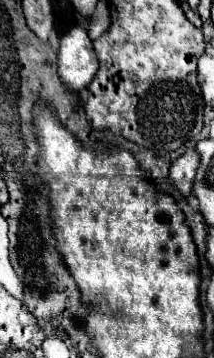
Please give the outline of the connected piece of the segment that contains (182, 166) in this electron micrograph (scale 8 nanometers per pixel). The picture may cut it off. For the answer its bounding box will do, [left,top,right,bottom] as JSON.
[168,149,198,197]

